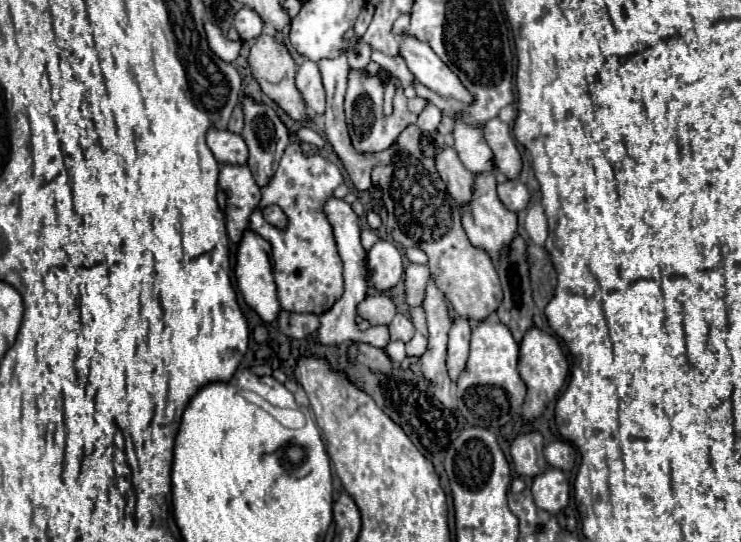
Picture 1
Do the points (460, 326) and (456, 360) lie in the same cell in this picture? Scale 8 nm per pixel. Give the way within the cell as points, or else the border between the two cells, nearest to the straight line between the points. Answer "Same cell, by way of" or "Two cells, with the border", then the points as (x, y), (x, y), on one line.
Same cell, by way of (458, 346)

